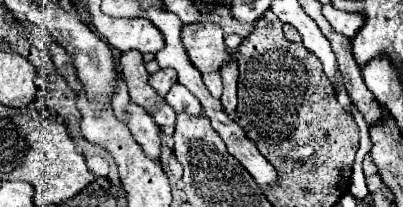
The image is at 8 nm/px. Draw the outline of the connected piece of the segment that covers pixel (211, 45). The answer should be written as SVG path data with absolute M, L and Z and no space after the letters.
M198 22L182 26L182 44L198 72L220 70L228 58L224 32L214 22Z

